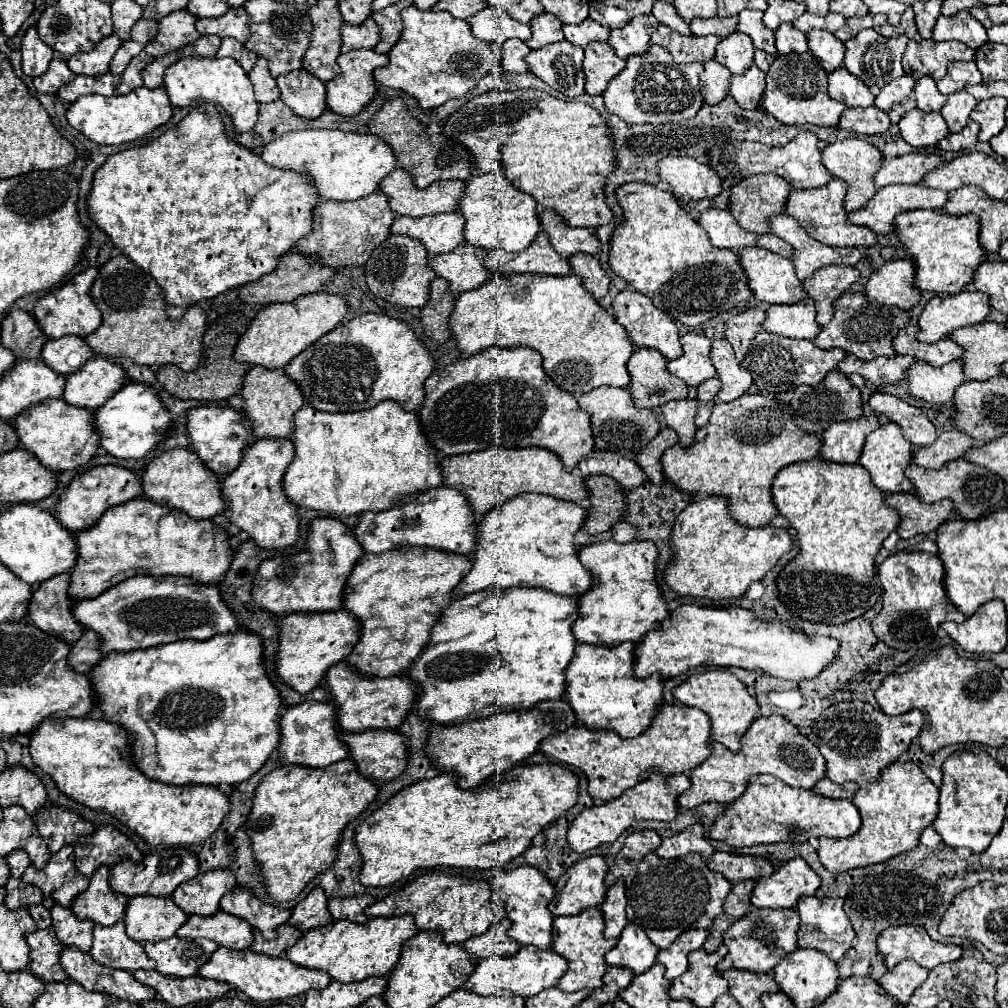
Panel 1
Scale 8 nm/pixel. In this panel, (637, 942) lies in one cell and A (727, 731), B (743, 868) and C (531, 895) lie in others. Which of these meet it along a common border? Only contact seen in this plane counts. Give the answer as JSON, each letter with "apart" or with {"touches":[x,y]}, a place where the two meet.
{"A":"apart","B":"apart","C":"apart"}

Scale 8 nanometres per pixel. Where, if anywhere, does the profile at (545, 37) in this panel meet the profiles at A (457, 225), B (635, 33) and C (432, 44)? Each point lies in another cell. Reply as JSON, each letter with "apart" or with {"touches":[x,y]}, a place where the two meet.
{"A":"apart","B":"apart","C":"apart"}

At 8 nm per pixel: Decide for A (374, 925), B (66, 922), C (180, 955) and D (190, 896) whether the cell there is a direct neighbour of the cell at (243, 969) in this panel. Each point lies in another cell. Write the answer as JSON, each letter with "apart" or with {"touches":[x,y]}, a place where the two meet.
{"A":{"touches":[307,967]},"B":"apart","C":{"touches":[207,961]},"D":"apart"}

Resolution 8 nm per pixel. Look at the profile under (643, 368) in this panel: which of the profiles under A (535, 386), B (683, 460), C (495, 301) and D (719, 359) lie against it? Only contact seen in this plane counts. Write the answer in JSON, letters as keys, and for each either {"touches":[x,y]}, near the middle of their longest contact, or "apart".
{"A":"apart","B":"apart","C":{"touches":[628,369]},"D":"apart"}

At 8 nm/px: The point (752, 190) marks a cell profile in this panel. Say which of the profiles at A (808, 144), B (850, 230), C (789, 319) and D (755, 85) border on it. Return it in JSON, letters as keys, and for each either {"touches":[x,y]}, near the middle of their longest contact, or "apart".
{"A":{"touches":[766,173]},"B":{"touches":[787,200]},"C":"apart","D":"apart"}

